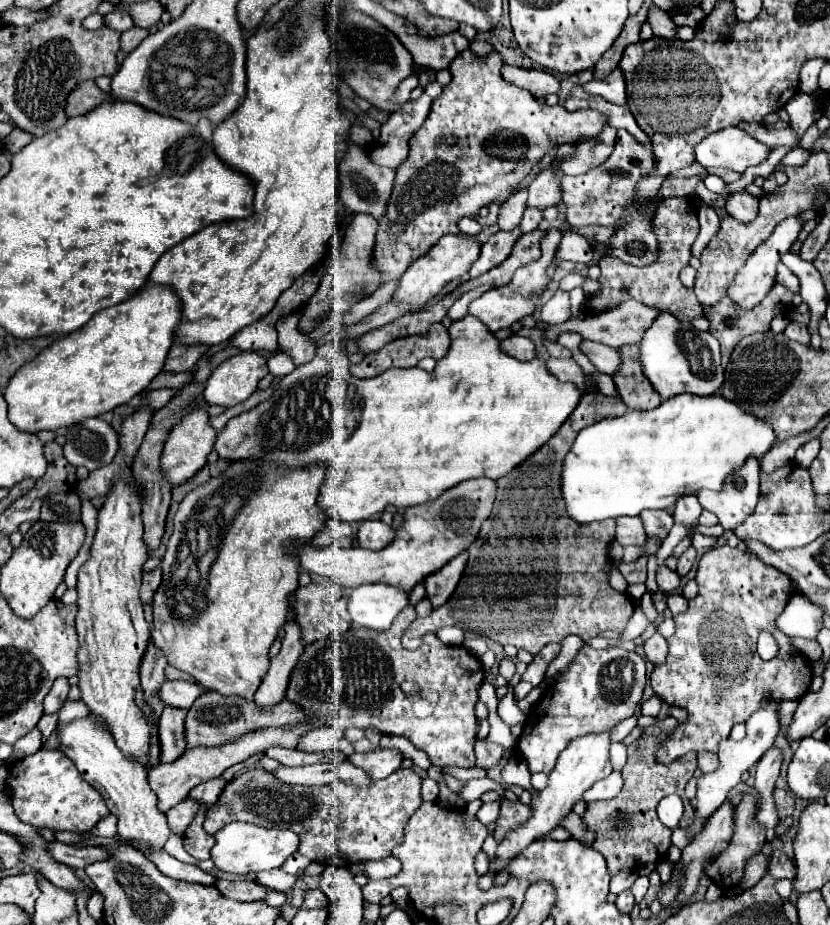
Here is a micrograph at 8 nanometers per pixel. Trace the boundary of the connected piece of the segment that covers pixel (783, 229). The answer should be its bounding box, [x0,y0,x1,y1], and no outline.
[728,216,804,310]

